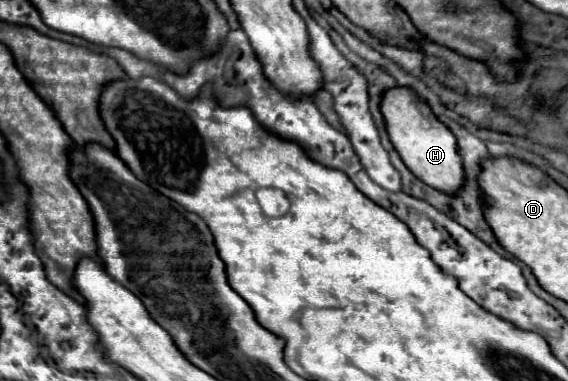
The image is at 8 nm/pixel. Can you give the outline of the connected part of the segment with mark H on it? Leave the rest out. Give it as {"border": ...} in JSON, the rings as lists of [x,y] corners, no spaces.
{"border":[[[390,89],[382,99],[382,115],[394,149],[400,153],[404,165],[426,185],[440,189],[442,193],[454,193],[464,185],[464,163],[458,153],[458,143],[452,131],[436,119],[430,107],[412,89]]]}

